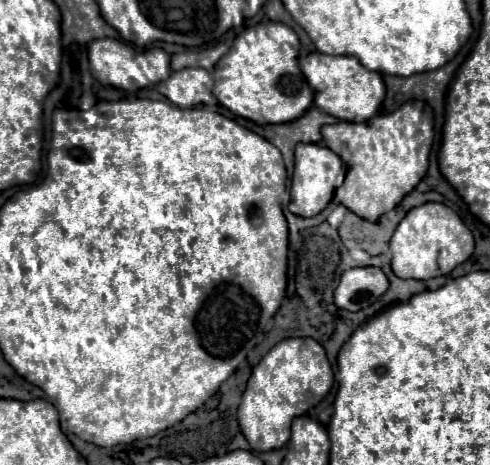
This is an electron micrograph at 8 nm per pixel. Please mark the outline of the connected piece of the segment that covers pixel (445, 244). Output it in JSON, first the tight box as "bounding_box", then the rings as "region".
{"bounding_box":[390,202,474,280],"region":[[[426,202],[418,208],[412,208],[398,224],[390,240],[390,250],[392,270],[398,278],[430,280],[450,274],[458,264],[468,260],[474,252],[474,236],[452,208],[438,202]]]}

